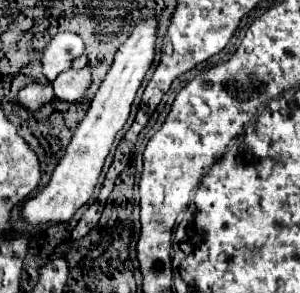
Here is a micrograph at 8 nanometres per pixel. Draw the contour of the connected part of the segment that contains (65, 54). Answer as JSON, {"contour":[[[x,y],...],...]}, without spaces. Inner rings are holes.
{"contour":[[[56,33],[42,53],[42,73],[52,83],[62,71],[72,67],[72,61],[84,53],[84,43],[76,33]]]}

